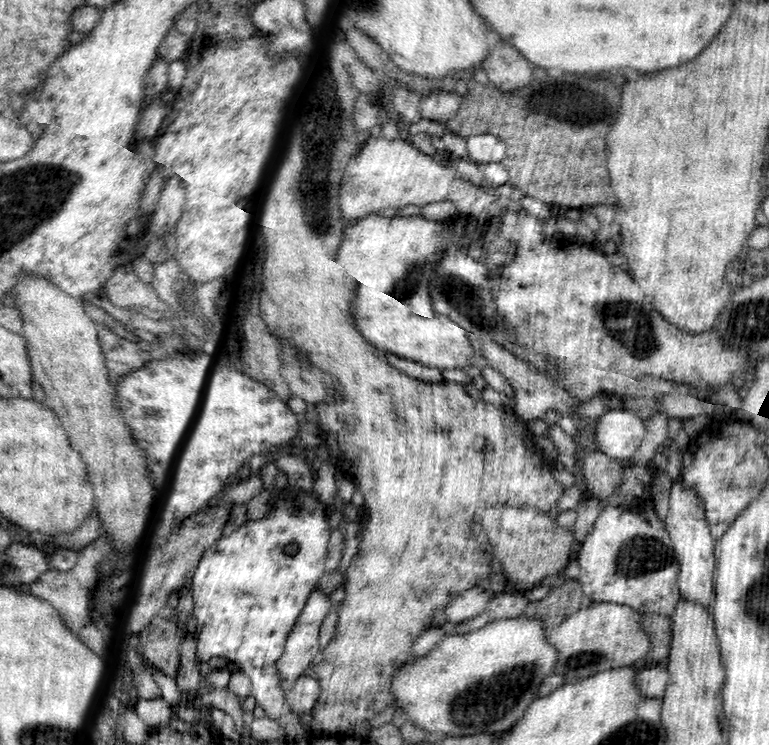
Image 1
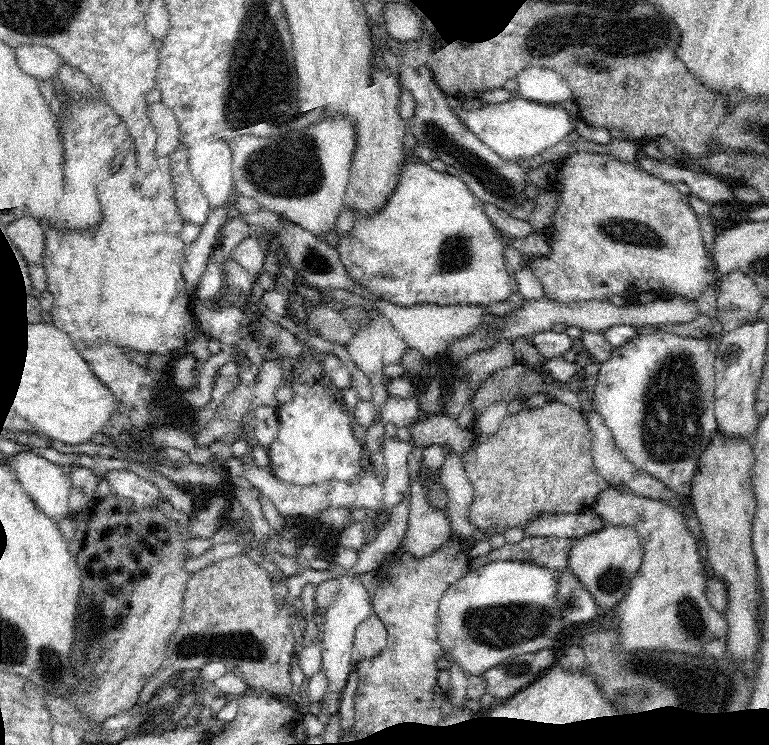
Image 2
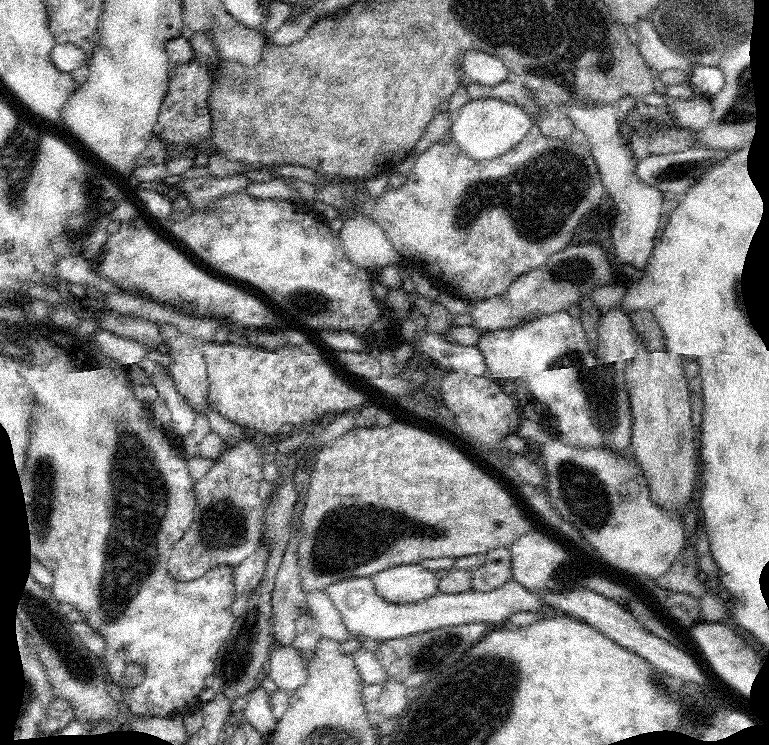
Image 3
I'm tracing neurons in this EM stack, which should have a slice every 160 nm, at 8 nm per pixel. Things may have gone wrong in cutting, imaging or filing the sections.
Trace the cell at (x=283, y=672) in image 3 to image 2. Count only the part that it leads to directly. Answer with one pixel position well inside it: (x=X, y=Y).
(x=371, y=639)

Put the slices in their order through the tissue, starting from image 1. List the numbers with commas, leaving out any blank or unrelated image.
1, 2, 3

